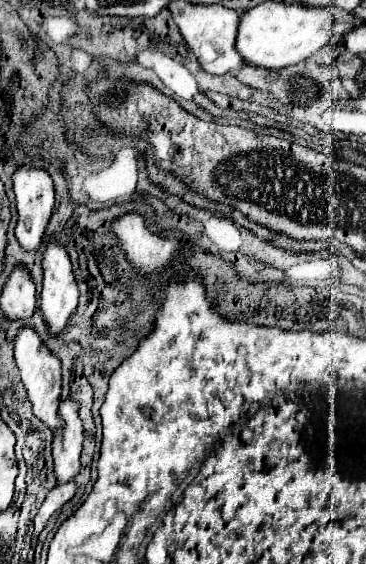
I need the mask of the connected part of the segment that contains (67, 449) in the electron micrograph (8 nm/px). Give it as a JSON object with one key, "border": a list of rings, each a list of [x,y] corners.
{"border":[[[66,399],[60,403],[60,417],[64,421],[64,429],[54,433],[52,455],[54,455],[54,475],[58,485],[72,481],[80,471],[80,449],[82,449],[82,421],[78,417],[78,403]]]}

